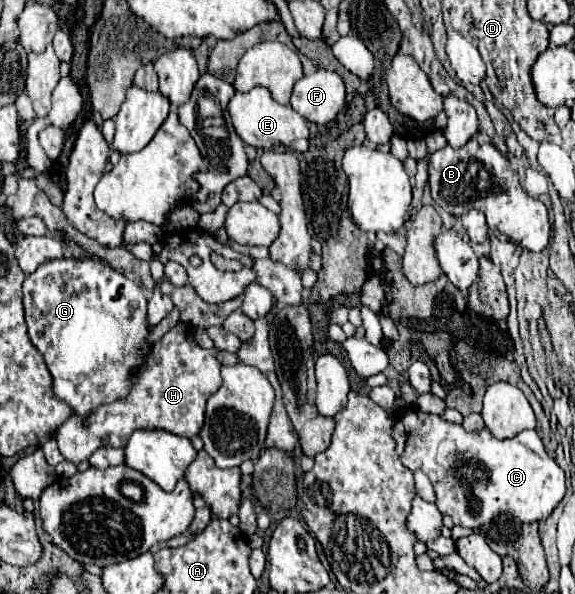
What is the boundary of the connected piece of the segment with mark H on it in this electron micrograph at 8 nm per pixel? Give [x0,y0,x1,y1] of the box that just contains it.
[56,324,222,464]

